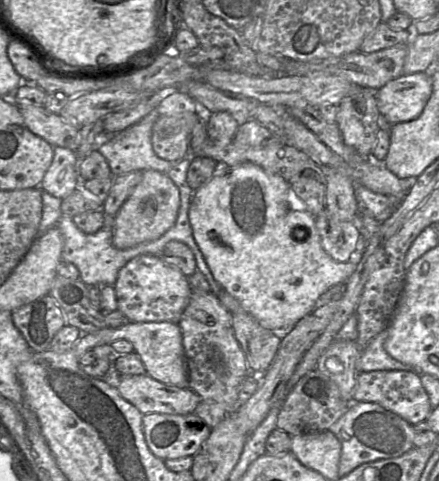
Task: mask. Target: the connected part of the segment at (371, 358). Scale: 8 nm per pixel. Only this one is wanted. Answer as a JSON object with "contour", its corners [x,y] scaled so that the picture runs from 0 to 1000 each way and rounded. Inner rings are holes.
{"contour":[[[875,684],[843,709],[813,753],[813,775],[861,769],[941,771],[932,759],[897,746],[879,732],[875,711],[882,701],[884,688]]]}

